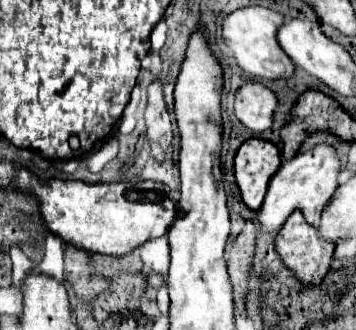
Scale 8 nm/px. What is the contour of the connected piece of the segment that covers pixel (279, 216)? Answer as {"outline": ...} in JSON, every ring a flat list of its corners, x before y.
{"outline":[[317,145,307,153,297,153,291,161,285,161,279,171,273,175,265,201,257,211,257,223,261,225,263,233,277,233,285,219,299,209,307,223,319,225,319,217,327,201,337,189,337,175,339,175,339,157,329,145]]}

